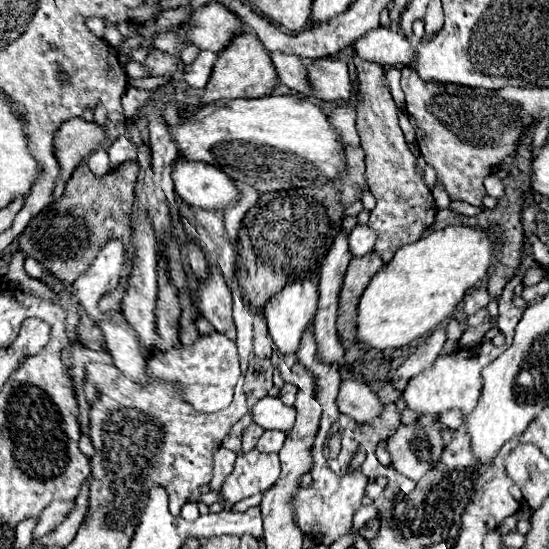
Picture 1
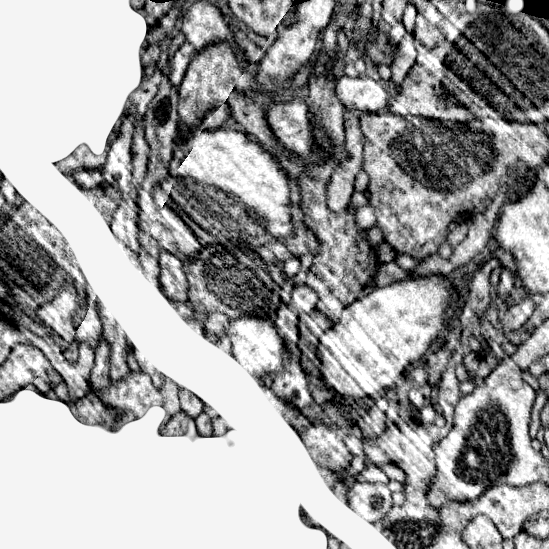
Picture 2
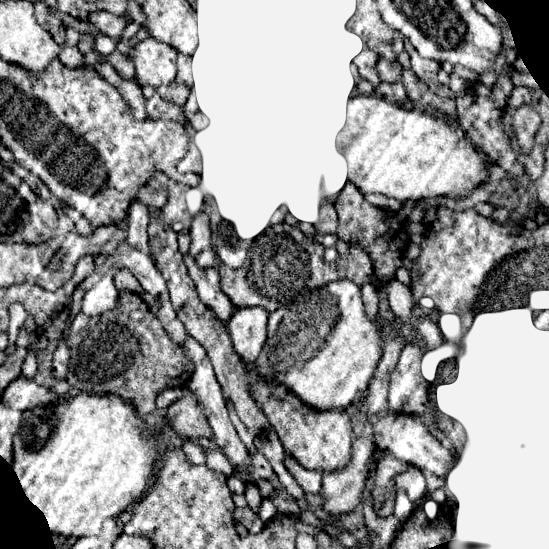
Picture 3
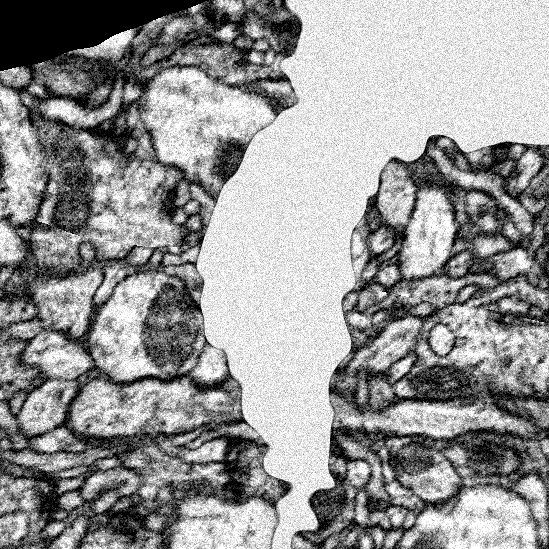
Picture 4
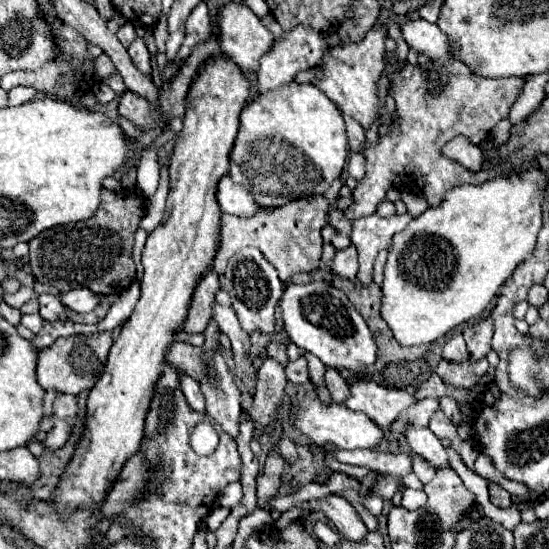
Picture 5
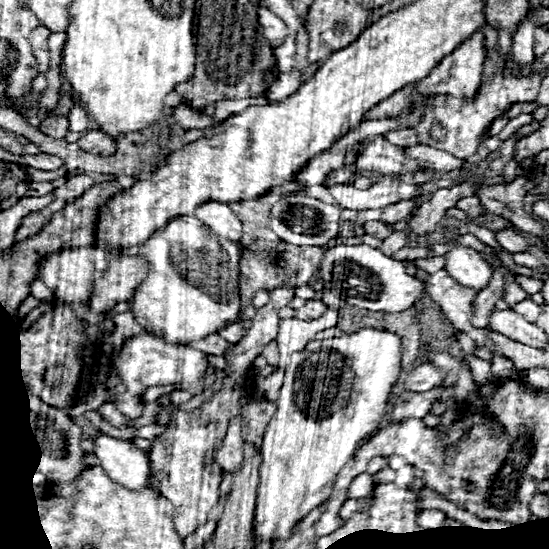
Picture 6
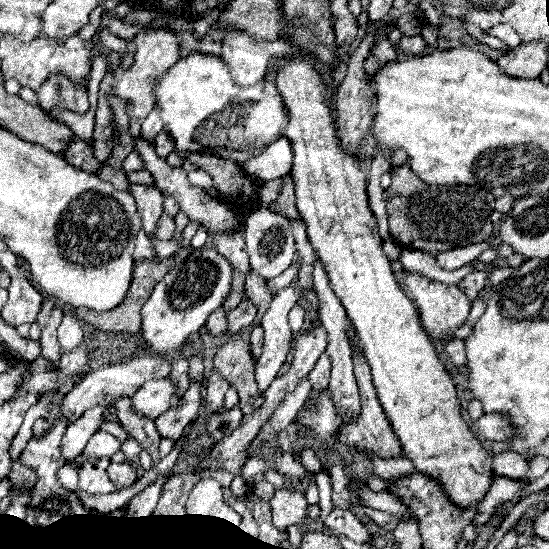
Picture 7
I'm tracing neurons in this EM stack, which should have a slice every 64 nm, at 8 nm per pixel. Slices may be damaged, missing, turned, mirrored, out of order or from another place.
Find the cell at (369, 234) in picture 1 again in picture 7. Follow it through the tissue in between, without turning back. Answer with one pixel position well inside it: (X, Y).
(166, 227)

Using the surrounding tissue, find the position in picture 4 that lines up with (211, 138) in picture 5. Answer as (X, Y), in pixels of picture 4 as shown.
(158, 398)

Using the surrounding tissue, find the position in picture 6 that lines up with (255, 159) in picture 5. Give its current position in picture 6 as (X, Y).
(188, 240)

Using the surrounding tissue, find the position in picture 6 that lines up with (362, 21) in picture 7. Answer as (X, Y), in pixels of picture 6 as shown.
(64, 173)

